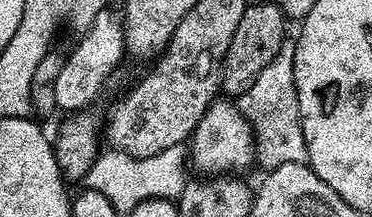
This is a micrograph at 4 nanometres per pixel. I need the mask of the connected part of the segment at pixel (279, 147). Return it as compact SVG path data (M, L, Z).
M287 40L279 48L275 60L259 72L255 84L247 88L240 98L236 99L235 105L241 110L241 115L249 121L255 135L255 146L259 151L259 166L261 162L262 171L268 172L281 167L282 164L306 164L306 144L302 140L301 117L299 116L299 96L295 88L295 48L296 41Z

